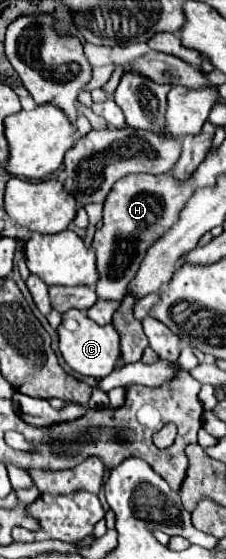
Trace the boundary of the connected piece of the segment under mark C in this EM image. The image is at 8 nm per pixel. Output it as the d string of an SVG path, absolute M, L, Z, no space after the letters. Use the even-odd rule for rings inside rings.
M67 311L63 315L63 323L57 329L59 333L59 349L63 359L71 369L75 369L81 375L91 375L95 379L107 377L119 363L121 359L121 343L119 343L119 333L115 327L109 325L97 325L93 319L87 317L83 311Z

